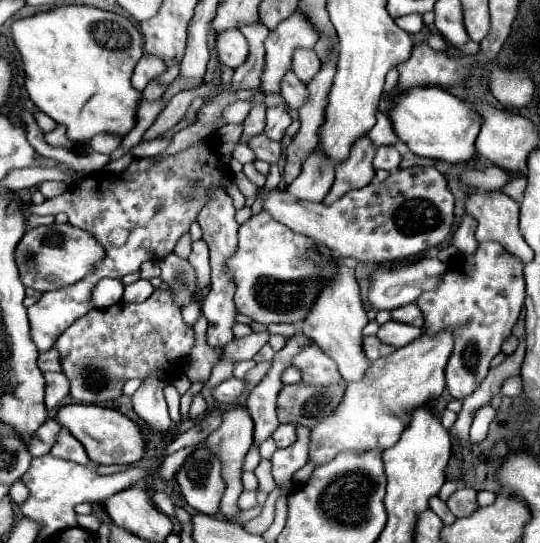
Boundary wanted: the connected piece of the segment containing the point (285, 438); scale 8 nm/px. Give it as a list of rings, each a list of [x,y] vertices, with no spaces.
[[[279,424],[279,428],[273,432],[273,440],[277,442],[279,448],[291,446],[297,436],[295,436],[295,424]]]

